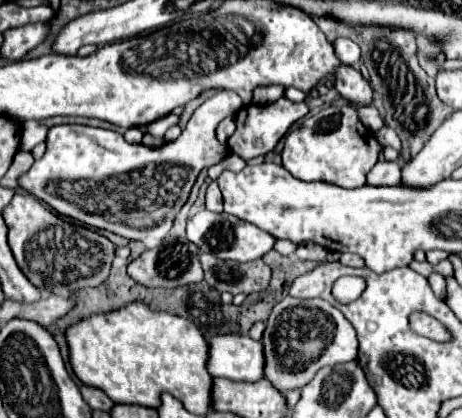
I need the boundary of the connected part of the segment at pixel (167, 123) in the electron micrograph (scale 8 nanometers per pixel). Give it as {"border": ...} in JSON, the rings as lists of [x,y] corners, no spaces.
{"border":[[[170,113],[168,116],[149,124],[148,134],[152,134],[152,136],[159,138],[164,138],[166,131],[170,127],[179,124],[179,120],[179,116]]]}

